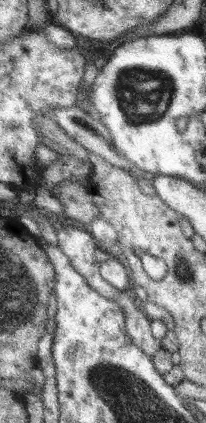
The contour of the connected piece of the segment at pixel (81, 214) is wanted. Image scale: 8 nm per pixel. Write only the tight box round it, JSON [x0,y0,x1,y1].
[51,184,100,227]

